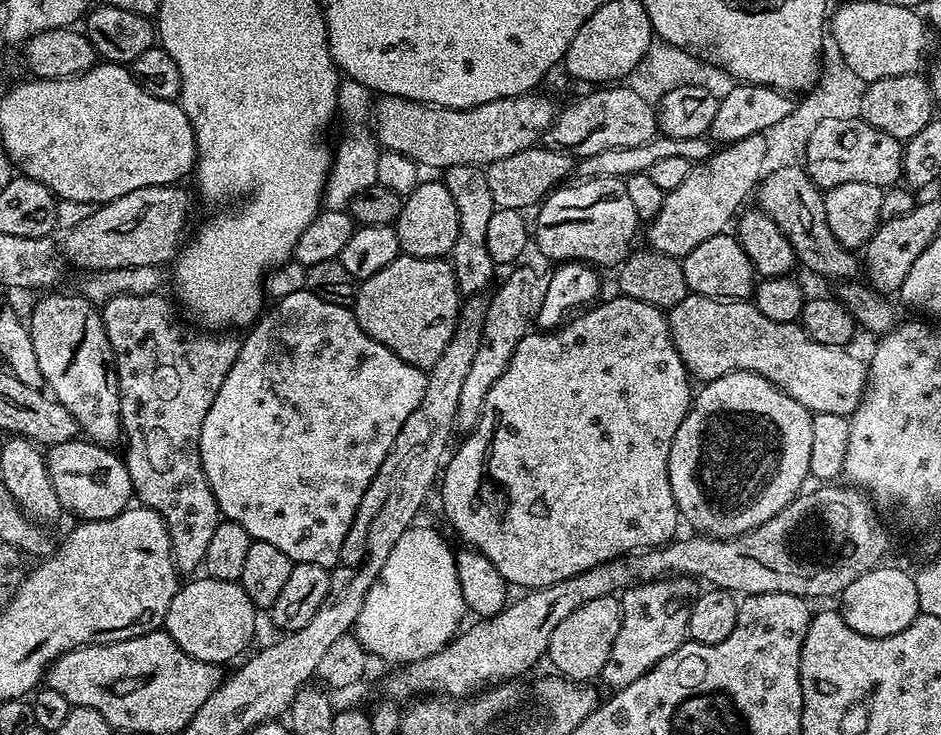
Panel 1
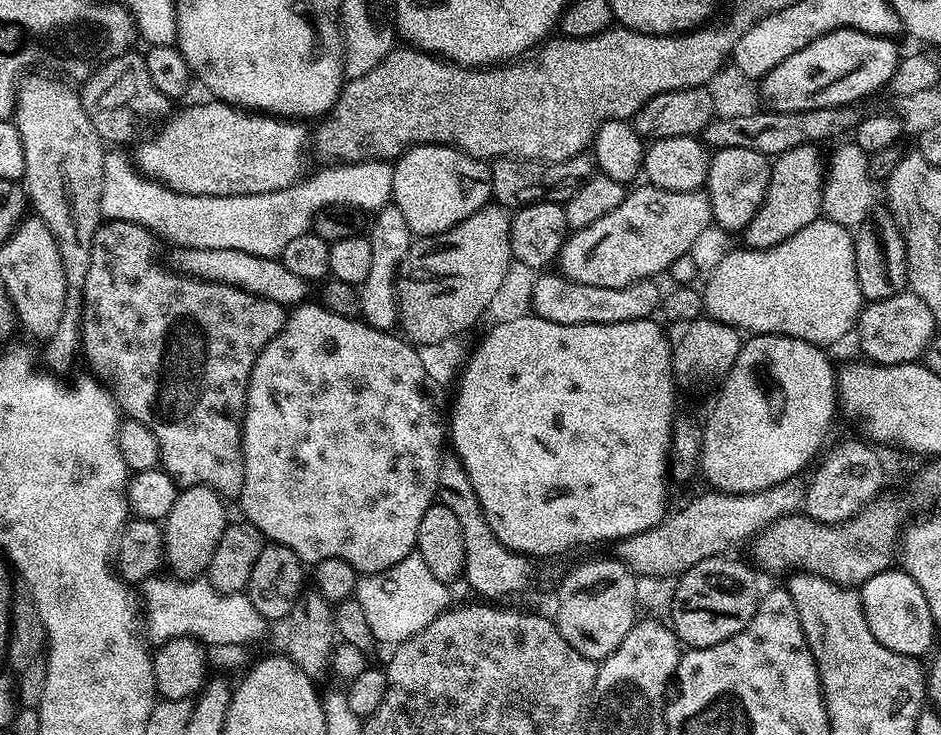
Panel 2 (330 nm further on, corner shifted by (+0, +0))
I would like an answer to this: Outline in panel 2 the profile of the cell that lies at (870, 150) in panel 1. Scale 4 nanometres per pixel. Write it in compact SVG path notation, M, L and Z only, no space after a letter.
M807 144L806 146L798 146L794 150L786 150L786 154L782 154L781 156L775 157L774 163L772 164L772 177L770 178L770 182L768 183L768 189L766 190L766 198L762 202L762 206L758 210L758 214L754 214L754 218L751 222L744 227L742 233L742 239L745 240L743 242L749 249L768 249L772 247L777 247L780 243L786 242L787 239L791 238L792 235L798 234L800 230L804 226L809 226L810 223L814 222L822 212L820 203L822 202L822 198L824 197L824 177L826 175L825 169L822 167L822 160L820 164L820 156L815 147L811 144Z

